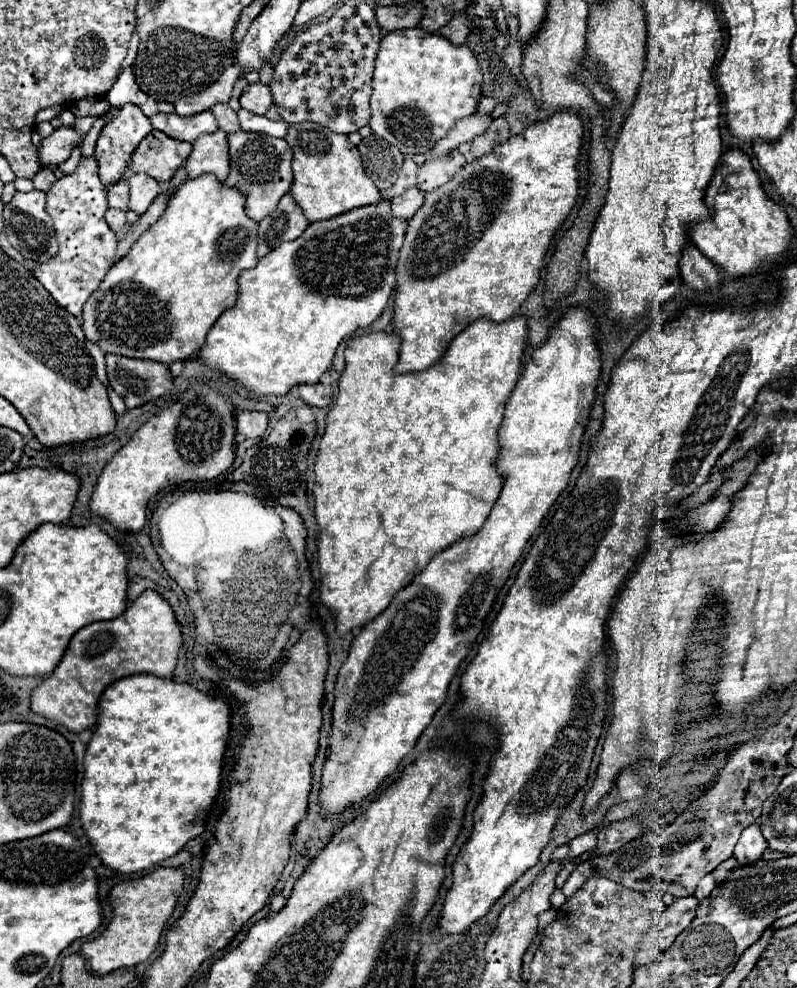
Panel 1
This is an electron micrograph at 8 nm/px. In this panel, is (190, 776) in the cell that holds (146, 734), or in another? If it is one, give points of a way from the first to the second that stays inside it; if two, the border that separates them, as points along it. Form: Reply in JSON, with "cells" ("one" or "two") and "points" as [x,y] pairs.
{"cells":"one","points":[[169,757],[172,765]]}

